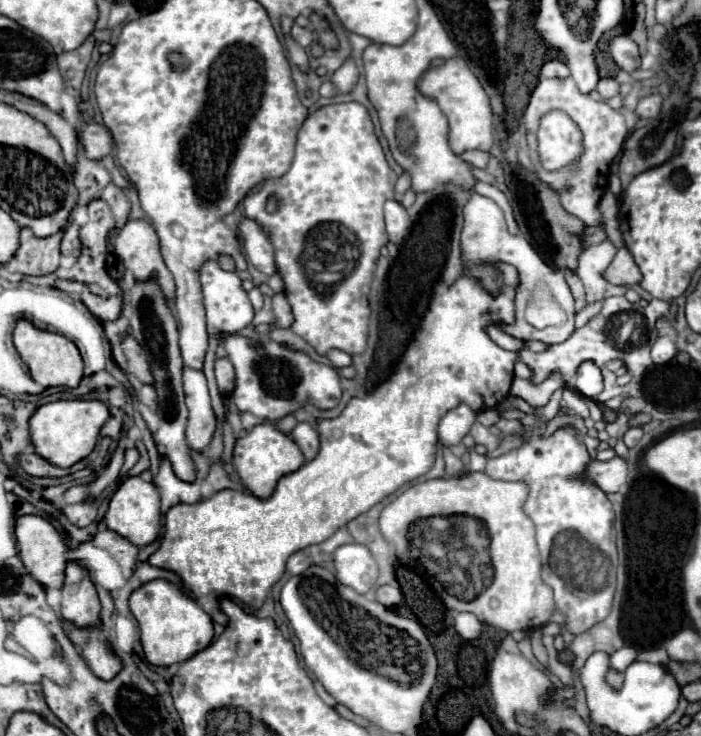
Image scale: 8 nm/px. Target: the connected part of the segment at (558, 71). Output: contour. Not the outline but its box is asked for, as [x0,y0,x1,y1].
[540,60,570,78]

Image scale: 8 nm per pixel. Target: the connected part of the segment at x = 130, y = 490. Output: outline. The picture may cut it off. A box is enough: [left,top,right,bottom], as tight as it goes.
[103,476,160,546]

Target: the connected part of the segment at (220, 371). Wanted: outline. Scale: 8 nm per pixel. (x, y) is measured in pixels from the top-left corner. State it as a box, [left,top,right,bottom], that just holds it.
[214,358,234,396]

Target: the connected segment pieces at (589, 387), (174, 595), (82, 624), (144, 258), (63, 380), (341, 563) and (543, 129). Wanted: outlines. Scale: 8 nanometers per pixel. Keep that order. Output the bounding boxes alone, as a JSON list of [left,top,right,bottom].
[[574,362,604,398],[130,580,214,666],[58,562,100,628],[112,222,176,300],[14,320,84,388],[334,544,378,594],[538,112,582,172]]

